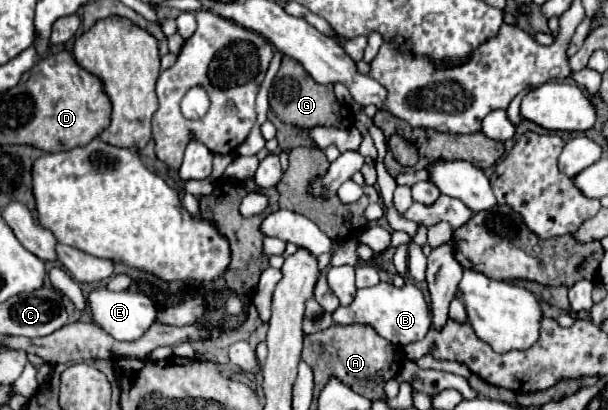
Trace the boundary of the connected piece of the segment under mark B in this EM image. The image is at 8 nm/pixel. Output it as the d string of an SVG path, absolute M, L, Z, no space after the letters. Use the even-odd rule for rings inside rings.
M406 278L406 284L402 288L396 288L390 282L380 282L376 286L356 290L352 304L338 306L336 312L332 312L332 320L334 324L368 324L380 336L388 338L394 346L406 346L410 342L422 340L430 330L430 308L424 300L422 290Z

